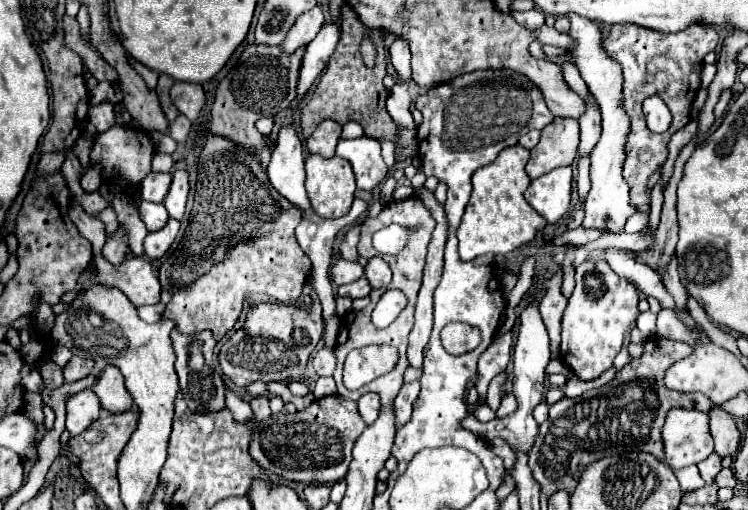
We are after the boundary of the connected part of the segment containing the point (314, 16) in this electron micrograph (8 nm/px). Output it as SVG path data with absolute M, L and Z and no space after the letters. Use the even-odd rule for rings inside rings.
M316 5L314 9L302 13L294 21L294 25L290 27L290 31L288 31L288 35L282 43L282 51L286 55L292 55L298 49L306 47L316 37L316 33L322 29L322 25L324 25L324 13L322 13L320 5Z

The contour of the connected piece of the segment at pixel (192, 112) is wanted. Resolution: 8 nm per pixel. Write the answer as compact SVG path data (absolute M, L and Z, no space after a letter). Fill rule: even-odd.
M176 81L172 85L172 101L176 103L178 111L184 113L190 121L196 121L196 117L200 115L200 109L204 107L204 89L200 83L184 83L184 81Z

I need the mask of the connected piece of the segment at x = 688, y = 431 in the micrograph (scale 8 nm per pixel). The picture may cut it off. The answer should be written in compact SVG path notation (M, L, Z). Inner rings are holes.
M670 409L662 427L664 463L672 469L698 465L714 453L714 441L708 431L708 415L686 409Z

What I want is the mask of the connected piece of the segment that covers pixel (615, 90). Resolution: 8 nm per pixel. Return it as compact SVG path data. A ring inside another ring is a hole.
M568 15L570 17L570 35L578 41L576 51L572 51L578 59L578 69L582 79L588 85L588 91L596 97L600 111L602 111L602 135L600 141L596 143L596 147L590 153L590 181L592 187L586 195L584 201L584 221L582 227L584 229L600 229L600 231L610 231L610 233L622 233L626 219L630 215L636 213L636 209L628 203L628 185L624 183L622 177L622 163L624 163L624 143L626 143L626 135L628 135L628 117L622 109L622 79L620 79L620 65L610 59L604 49L600 47L602 37L600 37L600 29L588 21L588 19L580 19L578 15Z

